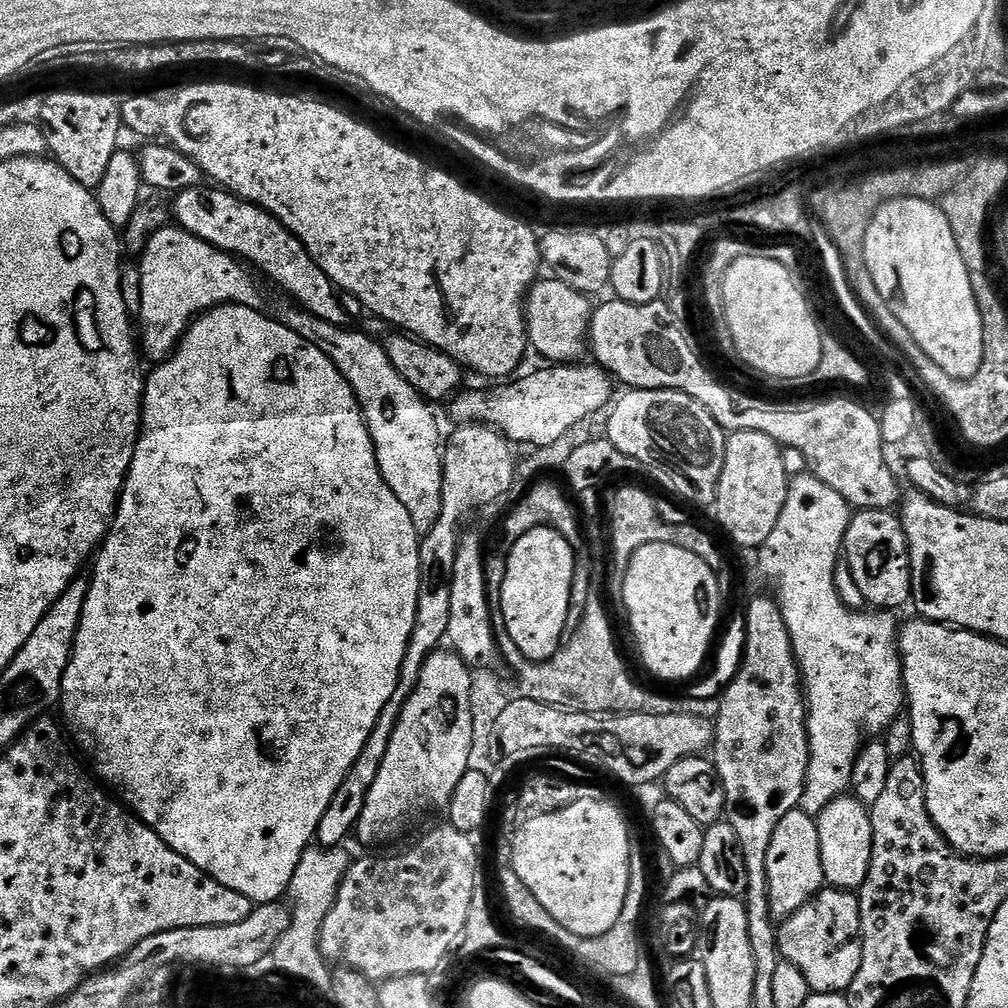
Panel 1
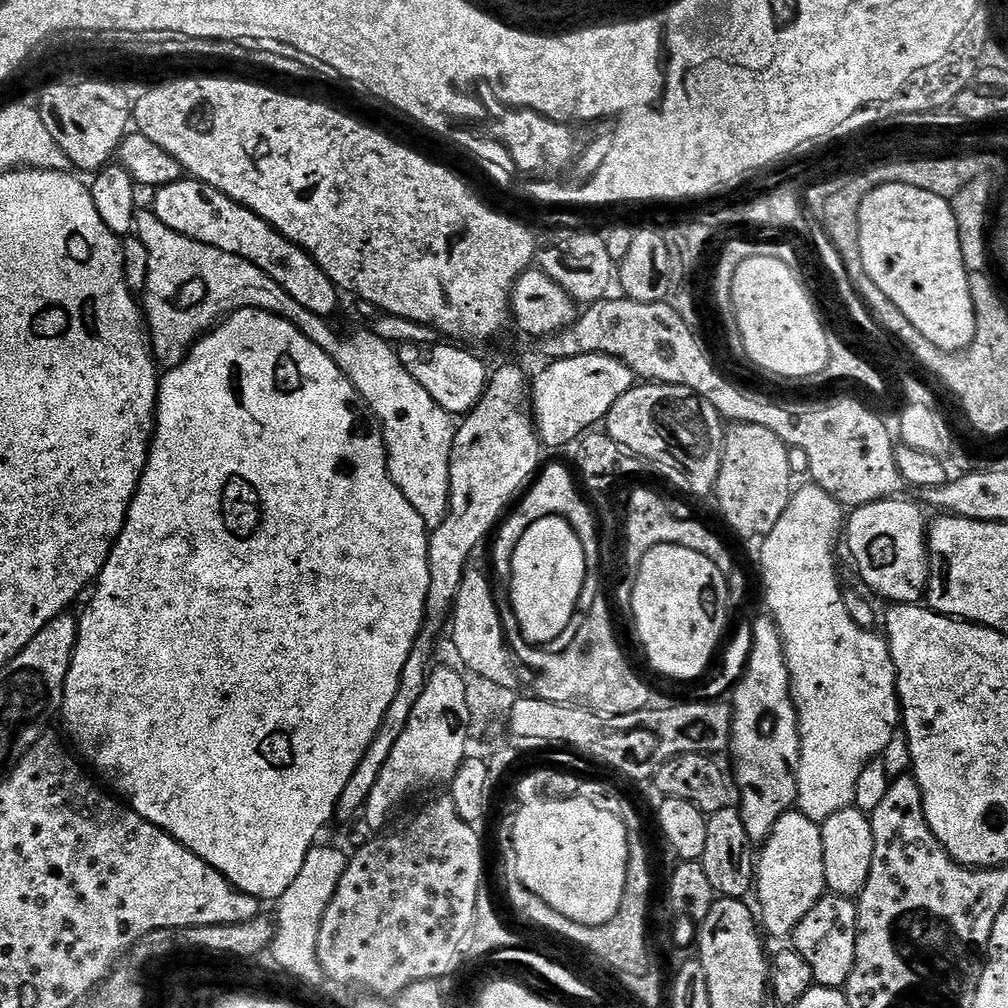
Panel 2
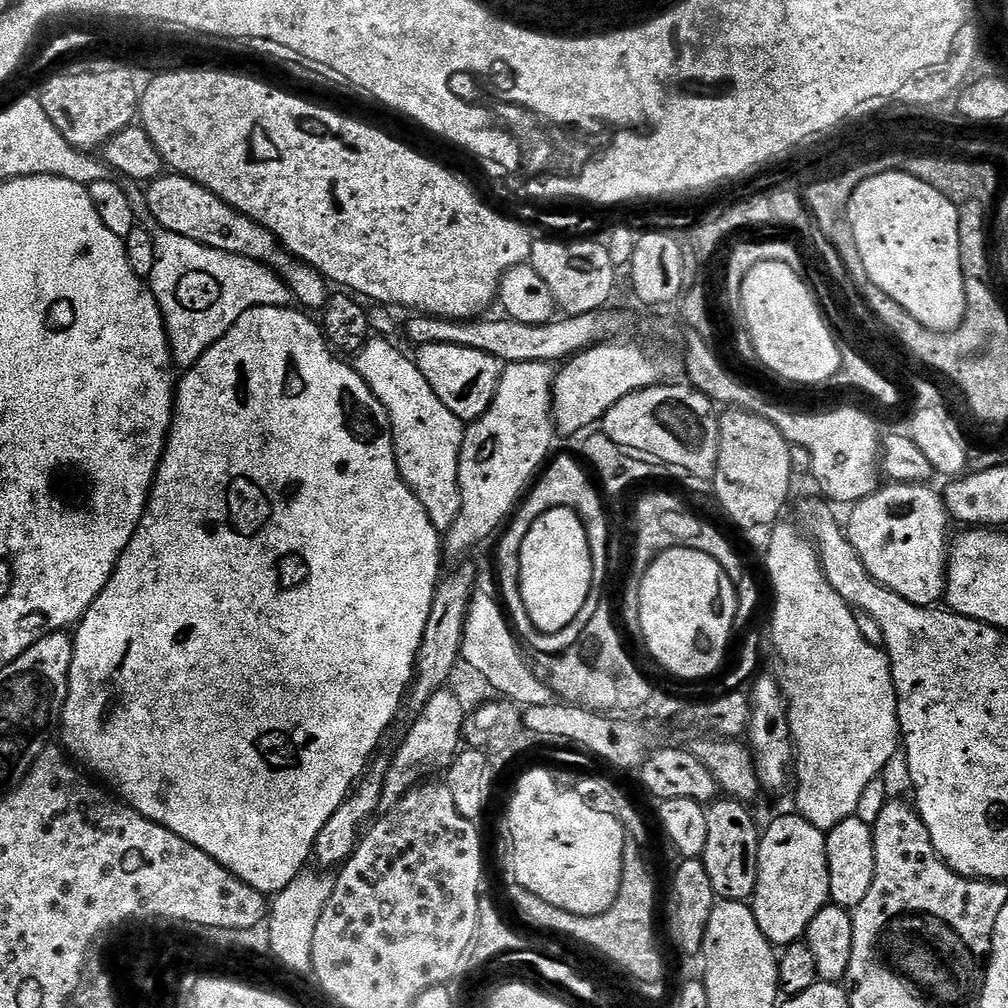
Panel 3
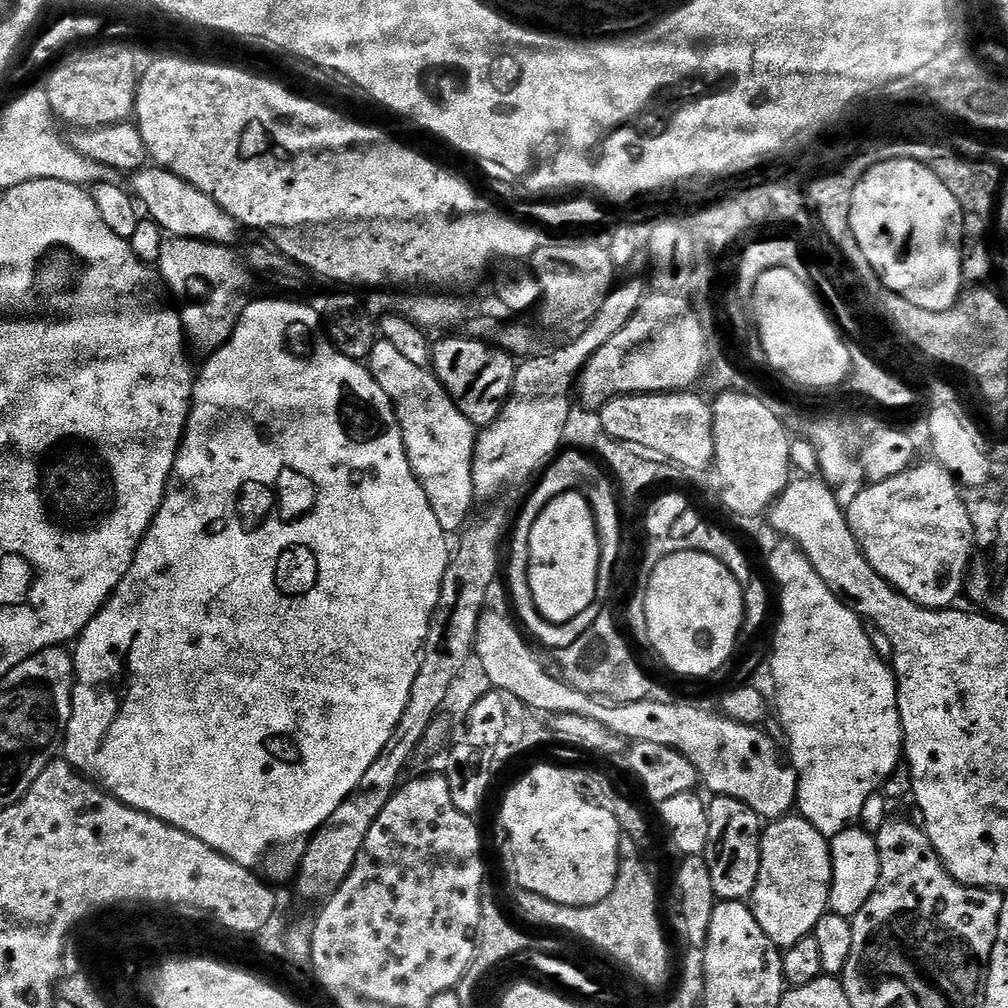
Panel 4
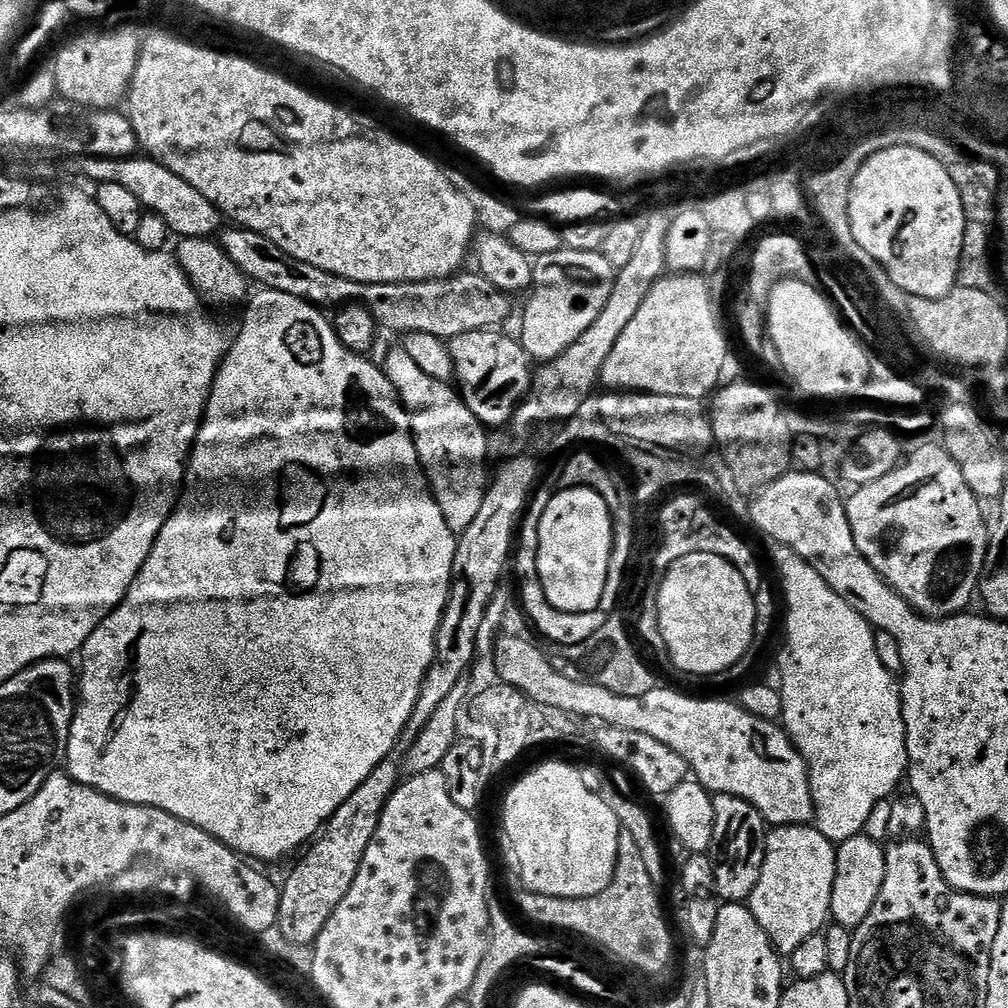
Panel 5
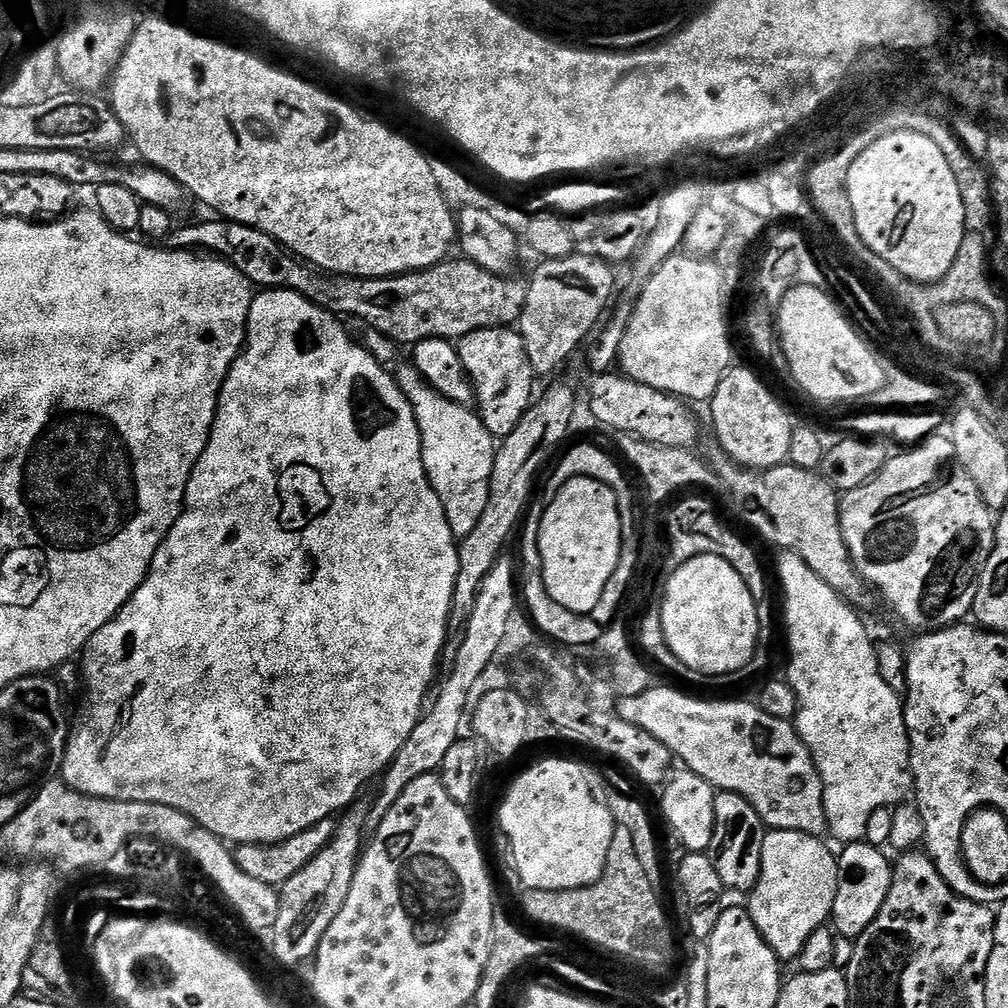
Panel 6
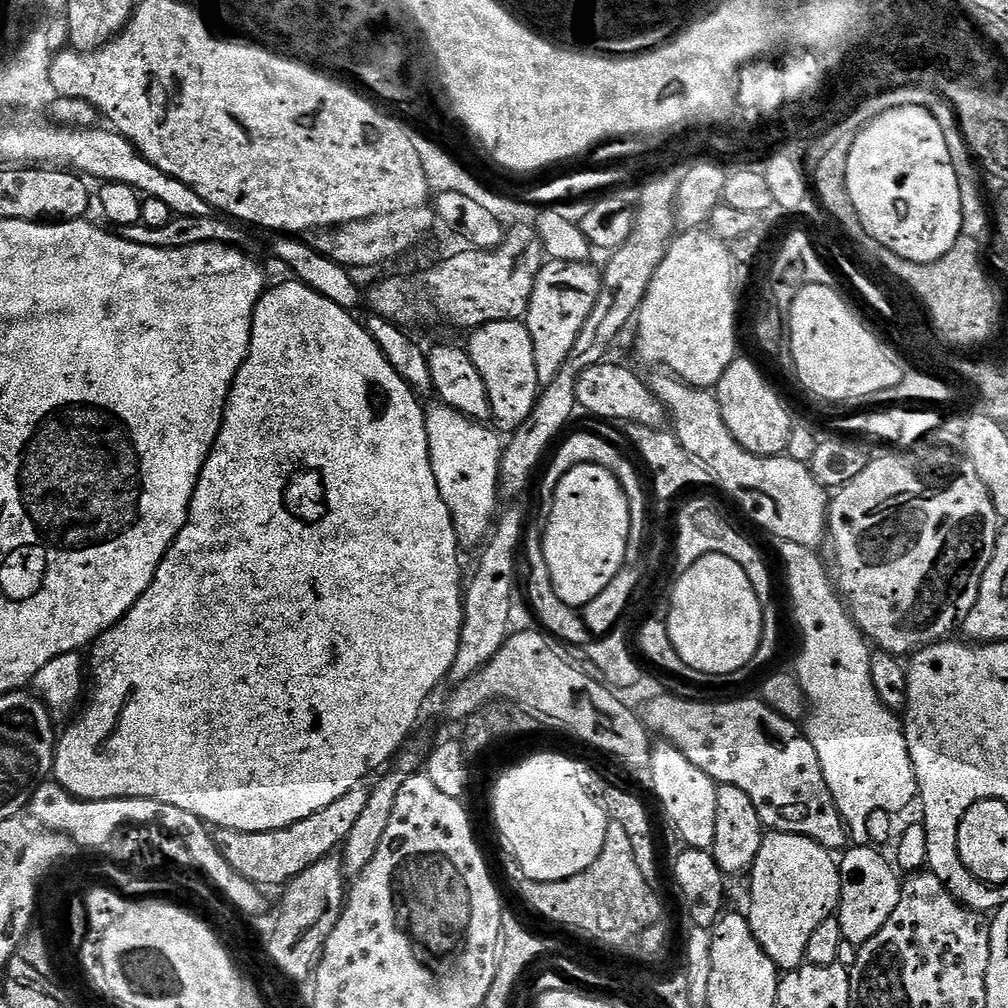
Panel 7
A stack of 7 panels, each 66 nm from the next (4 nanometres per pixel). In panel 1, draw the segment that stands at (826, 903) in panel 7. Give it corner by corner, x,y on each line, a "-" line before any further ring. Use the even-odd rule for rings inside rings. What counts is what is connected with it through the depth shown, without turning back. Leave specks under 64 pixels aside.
802,811
786,814
778,827
774,829
774,838
770,838
770,850
766,854
766,882
770,896
770,910
777,921
783,922
795,914
806,902
810,902
825,887
822,870
822,850
818,846
818,826
815,819

